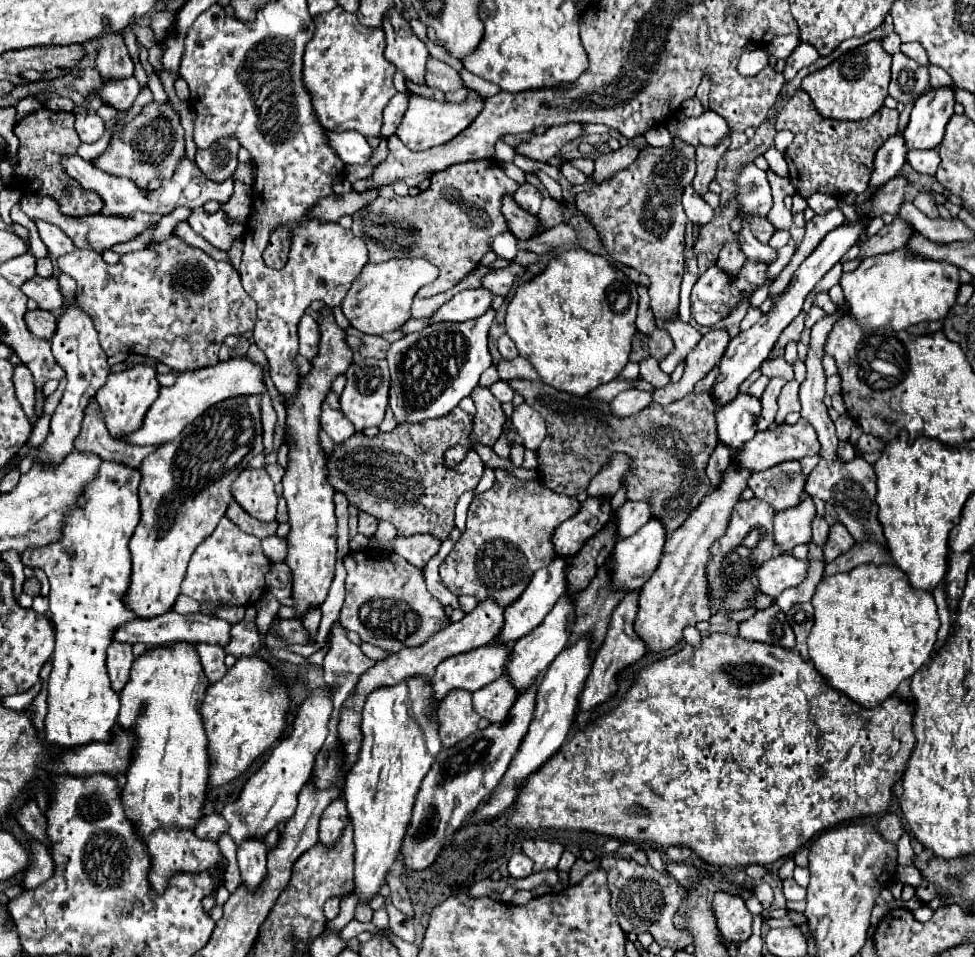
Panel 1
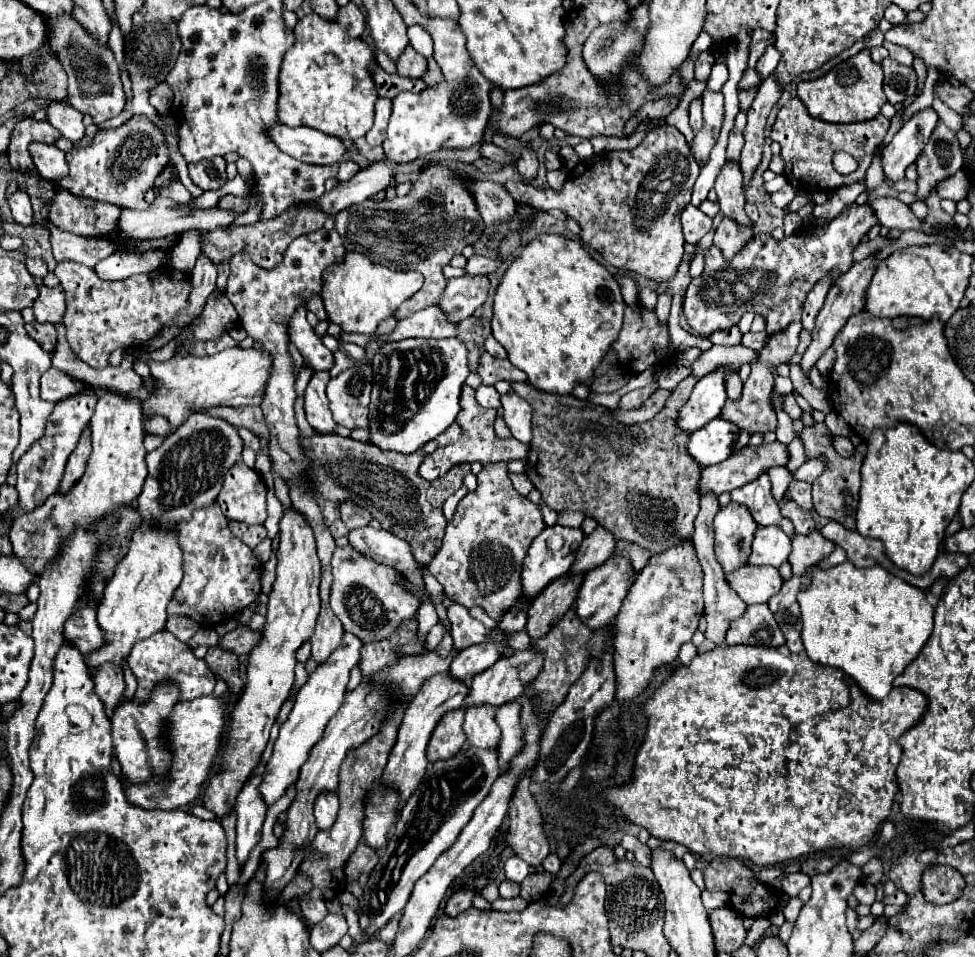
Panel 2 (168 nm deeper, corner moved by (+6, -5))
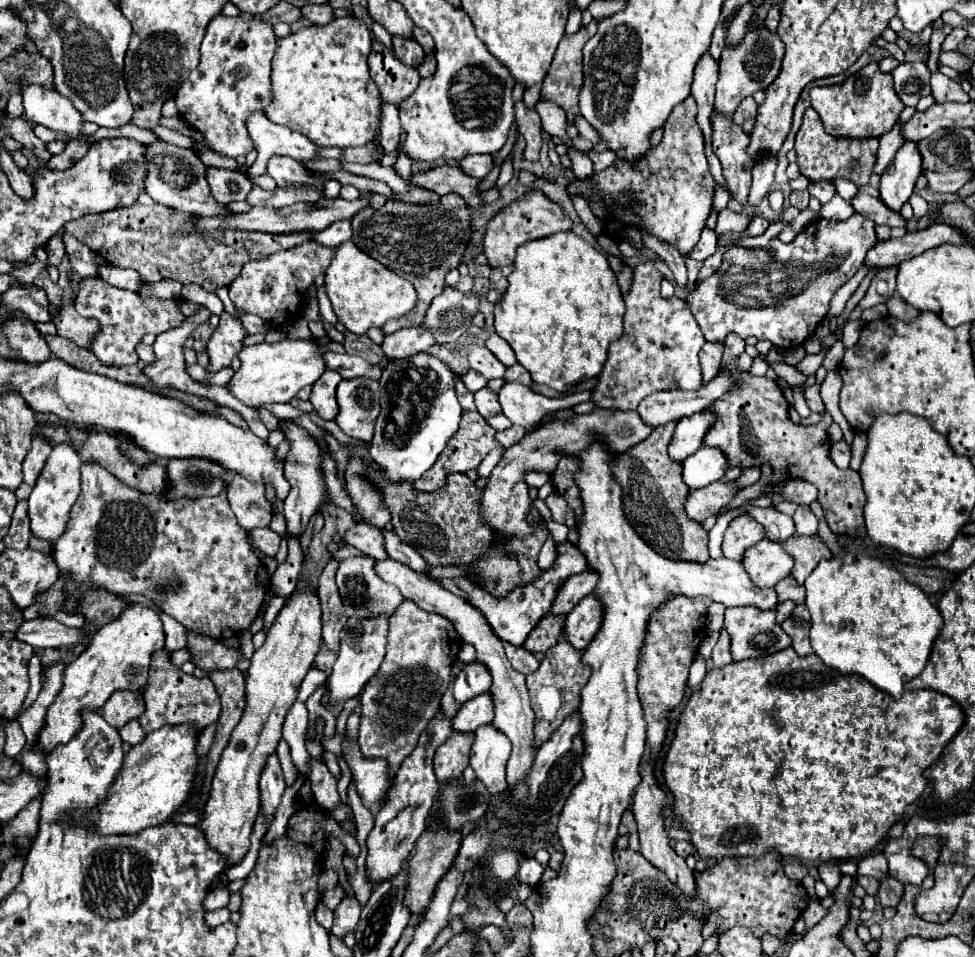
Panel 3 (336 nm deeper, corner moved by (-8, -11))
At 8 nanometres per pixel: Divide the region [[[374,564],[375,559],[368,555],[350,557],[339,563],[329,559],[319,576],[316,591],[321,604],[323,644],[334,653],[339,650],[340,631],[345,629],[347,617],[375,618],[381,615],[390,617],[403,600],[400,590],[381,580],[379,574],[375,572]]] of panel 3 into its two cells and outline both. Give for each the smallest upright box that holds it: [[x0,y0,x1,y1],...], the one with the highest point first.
[[335,555,403,618],[316,559,347,653]]

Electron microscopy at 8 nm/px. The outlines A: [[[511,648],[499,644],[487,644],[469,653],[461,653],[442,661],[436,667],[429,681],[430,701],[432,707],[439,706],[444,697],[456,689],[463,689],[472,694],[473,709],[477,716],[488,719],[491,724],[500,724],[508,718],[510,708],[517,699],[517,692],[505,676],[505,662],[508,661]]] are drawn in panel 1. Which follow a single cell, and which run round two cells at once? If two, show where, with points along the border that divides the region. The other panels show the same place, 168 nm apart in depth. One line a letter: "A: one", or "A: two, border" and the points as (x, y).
A: two, border (504, 676), (500, 675), (482, 688), (478, 688), (471, 693)

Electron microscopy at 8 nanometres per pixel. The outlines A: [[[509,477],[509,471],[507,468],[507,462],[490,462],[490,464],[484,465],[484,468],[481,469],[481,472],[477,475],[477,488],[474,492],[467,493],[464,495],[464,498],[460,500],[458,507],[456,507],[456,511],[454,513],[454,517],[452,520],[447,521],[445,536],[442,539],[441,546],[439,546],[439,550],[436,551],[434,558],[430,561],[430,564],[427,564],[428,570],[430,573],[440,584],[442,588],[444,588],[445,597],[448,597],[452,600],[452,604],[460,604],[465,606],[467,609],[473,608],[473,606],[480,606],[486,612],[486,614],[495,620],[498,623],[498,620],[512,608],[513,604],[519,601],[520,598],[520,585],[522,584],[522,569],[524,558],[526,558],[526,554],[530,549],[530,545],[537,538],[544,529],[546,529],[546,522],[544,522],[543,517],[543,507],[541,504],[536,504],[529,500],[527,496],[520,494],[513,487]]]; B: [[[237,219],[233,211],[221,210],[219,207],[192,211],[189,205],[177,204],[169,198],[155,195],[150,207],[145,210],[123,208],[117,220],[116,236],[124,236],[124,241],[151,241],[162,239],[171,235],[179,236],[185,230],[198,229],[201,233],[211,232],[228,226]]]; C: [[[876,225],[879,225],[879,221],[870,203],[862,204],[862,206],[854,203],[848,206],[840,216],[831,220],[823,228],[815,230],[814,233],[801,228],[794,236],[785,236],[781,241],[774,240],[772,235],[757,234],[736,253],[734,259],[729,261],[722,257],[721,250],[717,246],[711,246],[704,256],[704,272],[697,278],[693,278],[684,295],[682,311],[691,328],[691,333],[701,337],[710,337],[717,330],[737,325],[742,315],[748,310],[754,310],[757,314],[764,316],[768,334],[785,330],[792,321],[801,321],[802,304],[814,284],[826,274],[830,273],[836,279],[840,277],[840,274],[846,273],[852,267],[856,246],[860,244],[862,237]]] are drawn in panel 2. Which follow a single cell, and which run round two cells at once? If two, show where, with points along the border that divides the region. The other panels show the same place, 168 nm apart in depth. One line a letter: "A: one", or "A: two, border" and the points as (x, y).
A: one
B: one
C: one

